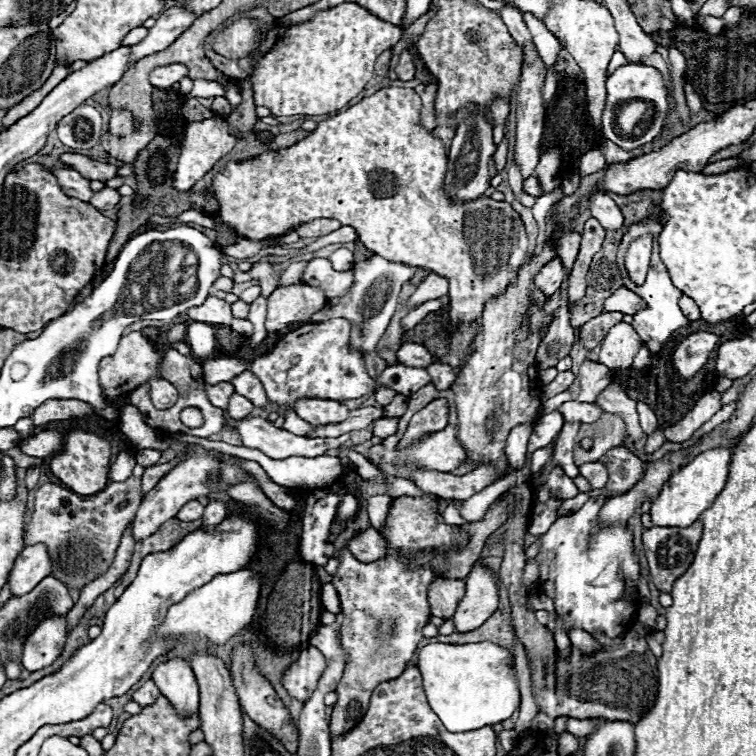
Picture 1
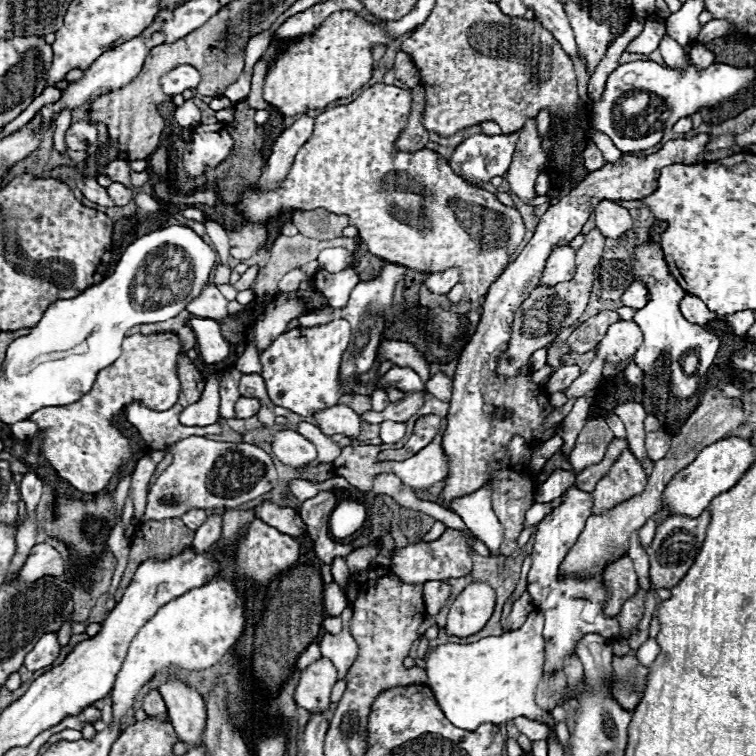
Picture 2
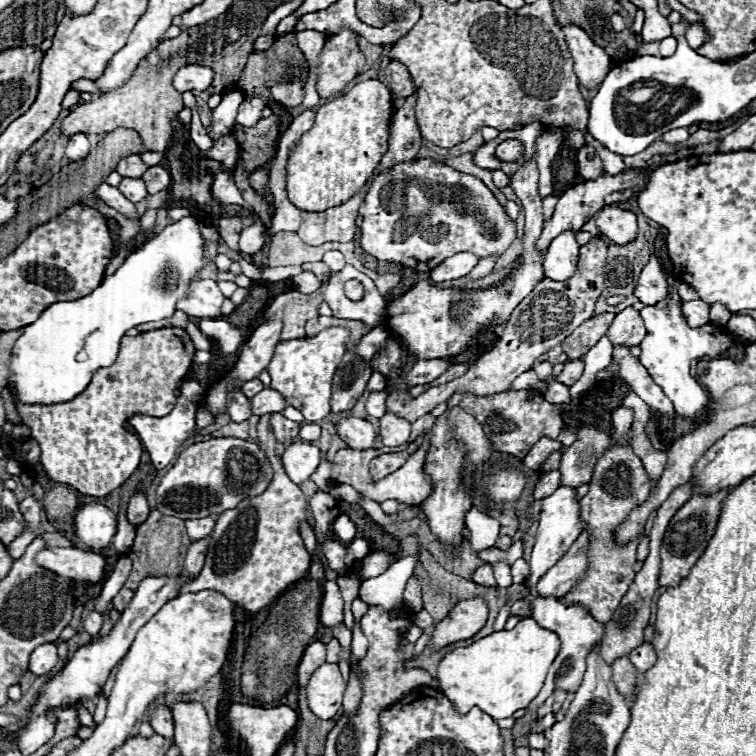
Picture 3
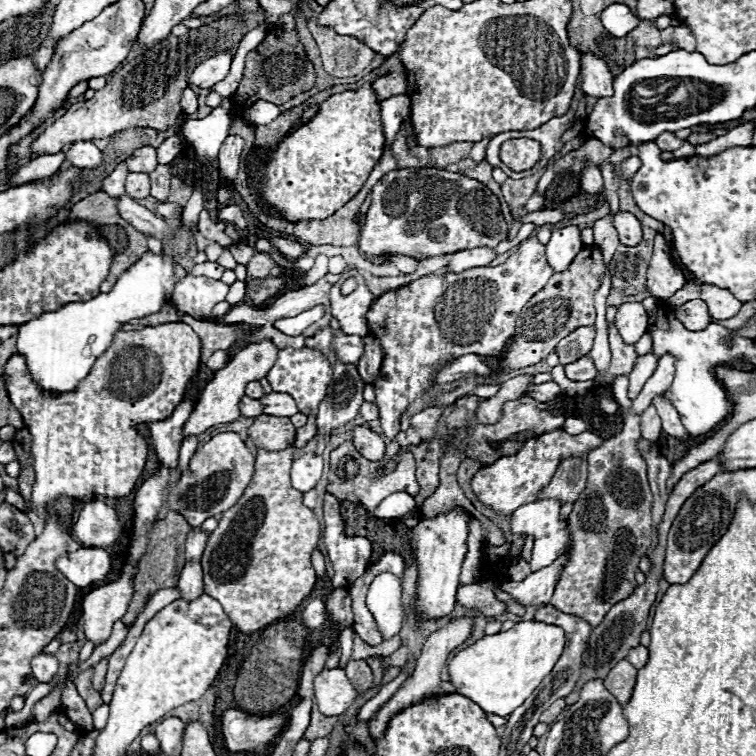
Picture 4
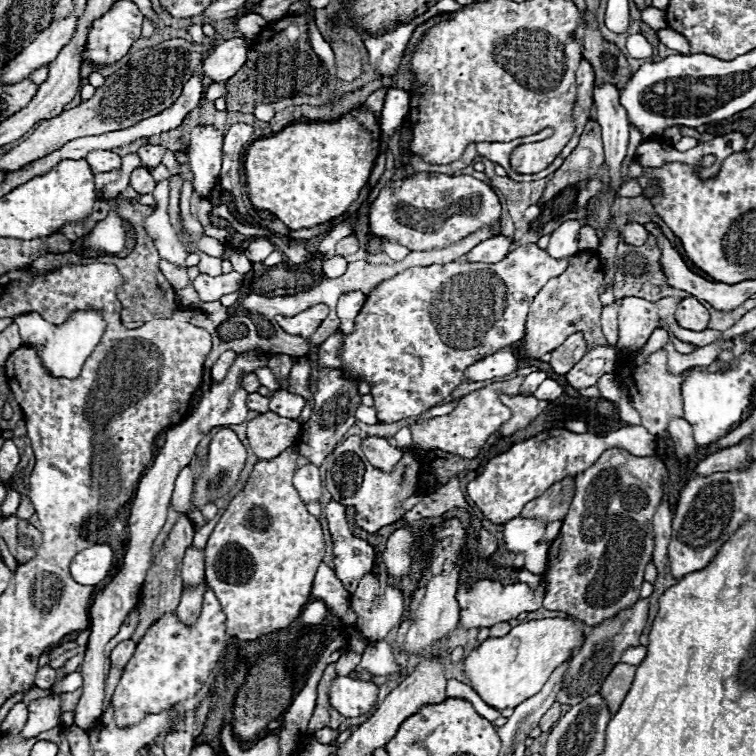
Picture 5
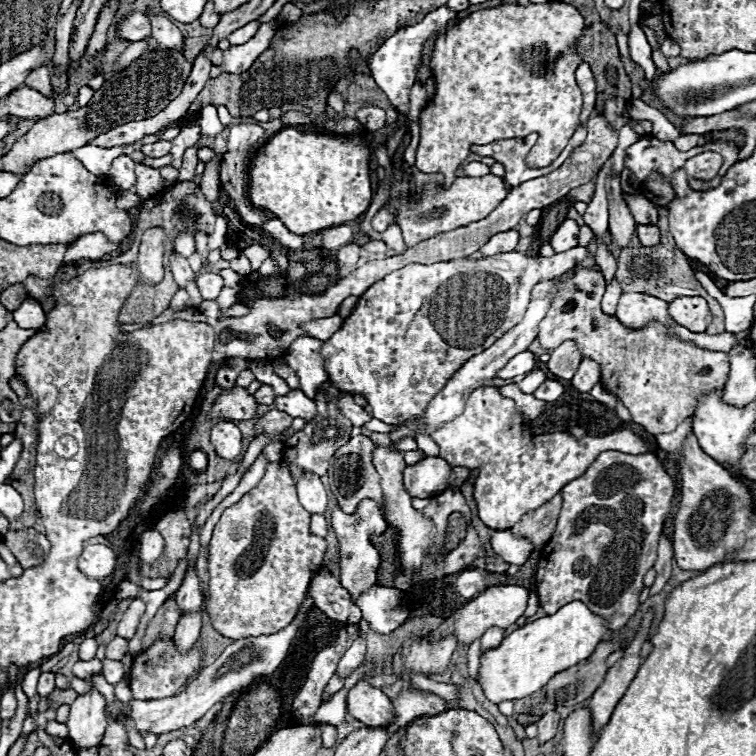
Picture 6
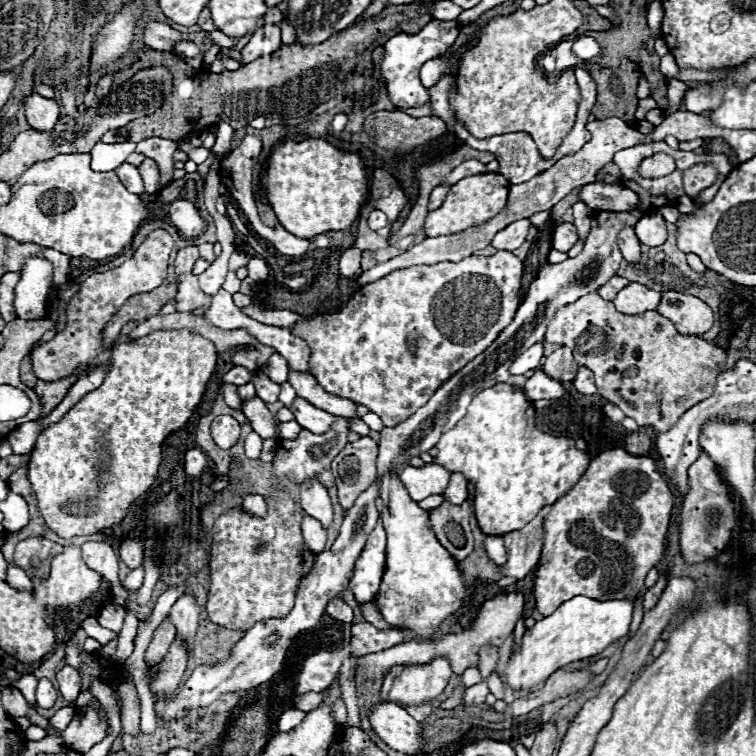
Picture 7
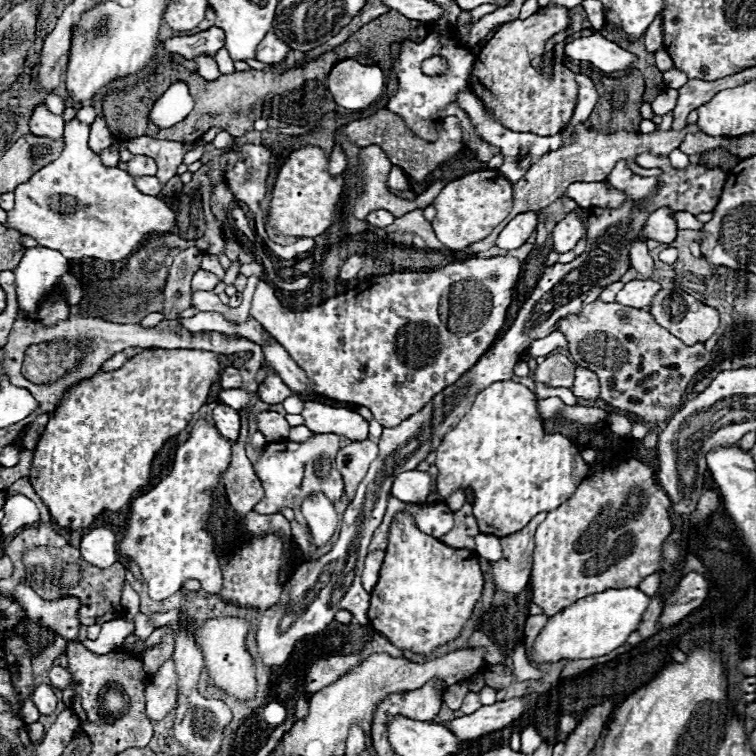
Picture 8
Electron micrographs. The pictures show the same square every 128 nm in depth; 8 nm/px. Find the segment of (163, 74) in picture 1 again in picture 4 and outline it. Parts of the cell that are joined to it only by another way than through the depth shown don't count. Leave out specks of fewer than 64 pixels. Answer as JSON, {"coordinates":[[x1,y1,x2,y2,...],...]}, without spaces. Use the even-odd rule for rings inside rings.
{"coordinates":[[222,50,216,56,200,62,194,72,190,74,190,86,198,86,198,88,212,88,214,84,222,82,228,72,230,72,230,62,232,62,232,54,230,50]]}

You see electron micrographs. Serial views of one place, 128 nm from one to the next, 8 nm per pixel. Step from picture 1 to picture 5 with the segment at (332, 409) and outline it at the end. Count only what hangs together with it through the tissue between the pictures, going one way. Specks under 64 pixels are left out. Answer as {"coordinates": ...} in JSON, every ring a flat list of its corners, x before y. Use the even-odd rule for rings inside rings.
{"coordinates":[[378,436,364,438,362,440,362,450,364,450,368,462,382,472,392,472,402,458,402,452,398,448,390,446,388,440,378,438]]}

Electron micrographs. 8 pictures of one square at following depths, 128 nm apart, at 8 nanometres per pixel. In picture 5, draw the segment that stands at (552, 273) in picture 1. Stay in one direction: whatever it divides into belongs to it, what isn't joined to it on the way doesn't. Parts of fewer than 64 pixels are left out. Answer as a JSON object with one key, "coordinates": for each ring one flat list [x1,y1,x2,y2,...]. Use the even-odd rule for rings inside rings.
{"coordinates":[[566,220,564,224,560,224,550,234,548,254,554,258,564,258,564,256,576,254,578,252,578,230,580,230,580,222,576,222,576,220]]}

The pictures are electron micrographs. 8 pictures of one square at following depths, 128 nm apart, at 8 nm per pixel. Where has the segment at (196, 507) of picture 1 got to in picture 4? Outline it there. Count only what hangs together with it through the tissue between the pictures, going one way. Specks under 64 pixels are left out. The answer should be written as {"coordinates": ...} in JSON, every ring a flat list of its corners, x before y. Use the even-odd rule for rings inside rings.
{"coordinates":[[212,516,202,526,194,528,186,538,186,562,200,562,204,546,208,542,208,534,218,526,218,520]]}

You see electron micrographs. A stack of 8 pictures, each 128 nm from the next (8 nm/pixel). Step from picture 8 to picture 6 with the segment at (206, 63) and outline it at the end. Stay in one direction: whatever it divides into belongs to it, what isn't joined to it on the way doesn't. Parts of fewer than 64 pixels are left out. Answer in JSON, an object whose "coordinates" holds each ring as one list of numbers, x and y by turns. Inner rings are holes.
{"coordinates":[[146,12,146,16,152,22,152,38,156,38,160,46,168,50,184,50,184,36,172,22,168,22,164,16,156,16,150,12]]}

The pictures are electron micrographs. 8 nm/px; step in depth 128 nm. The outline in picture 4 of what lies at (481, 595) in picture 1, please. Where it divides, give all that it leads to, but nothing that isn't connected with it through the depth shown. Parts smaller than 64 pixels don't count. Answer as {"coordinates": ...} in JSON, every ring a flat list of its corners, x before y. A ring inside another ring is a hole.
{"coordinates":[[464,616,464,618,460,618,460,620,452,620,448,626,440,628,438,632,434,632,434,634,426,640,426,644,424,644,424,648,422,648,422,654,420,654,420,658,416,660,416,668,414,668,412,676,408,676,408,680,394,692,394,696,378,710,378,714,368,722,368,732,370,732,370,736,372,736,374,740,378,740,378,738,382,738,382,736,386,734,388,722,390,722,396,714,400,714,402,710,410,708,412,704,422,702,422,700,428,698,428,696,442,694,442,690,440,690,440,682,442,682,440,674,442,674,442,668,444,668,444,664,446,664,446,660,448,660,448,654,450,654,456,646,460,646,460,644,470,636,472,624,474,624,474,622,472,622,470,616]]}

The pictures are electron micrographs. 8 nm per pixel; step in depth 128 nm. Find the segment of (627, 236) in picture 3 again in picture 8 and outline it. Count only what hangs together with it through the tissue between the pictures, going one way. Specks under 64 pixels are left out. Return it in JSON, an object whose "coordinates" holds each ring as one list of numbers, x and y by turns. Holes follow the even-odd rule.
{"coordinates":[[658,208,654,214,650,214,644,234,650,240,656,240,660,244,670,244,678,236,678,224,674,218,674,212,670,208]]}

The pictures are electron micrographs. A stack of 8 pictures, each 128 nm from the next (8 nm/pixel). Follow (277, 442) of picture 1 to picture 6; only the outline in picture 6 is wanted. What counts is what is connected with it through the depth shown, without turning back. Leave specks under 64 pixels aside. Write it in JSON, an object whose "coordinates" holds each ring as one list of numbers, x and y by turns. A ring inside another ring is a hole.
{"coordinates":[[304,474,298,480,296,488,298,488,298,498,300,498,302,506,310,514,326,514,328,498,326,498,326,490,316,474]]}

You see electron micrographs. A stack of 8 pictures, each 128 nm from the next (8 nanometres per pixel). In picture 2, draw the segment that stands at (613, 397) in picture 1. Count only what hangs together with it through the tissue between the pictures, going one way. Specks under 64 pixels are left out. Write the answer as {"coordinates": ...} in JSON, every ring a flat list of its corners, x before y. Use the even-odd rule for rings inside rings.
{"coordinates":[[624,402,618,404,614,408,614,414,622,418,622,422,626,424,626,432,628,432,628,444,630,444,630,452,638,458,638,460,650,460,648,458,648,450,646,450,646,430,644,430,644,420,646,420,646,410,642,404,636,402]]}

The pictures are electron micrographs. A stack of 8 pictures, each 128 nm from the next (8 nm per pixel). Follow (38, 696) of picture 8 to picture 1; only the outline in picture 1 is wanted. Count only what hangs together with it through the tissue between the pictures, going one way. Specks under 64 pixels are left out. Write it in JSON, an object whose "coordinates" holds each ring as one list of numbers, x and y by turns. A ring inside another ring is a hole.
{"coordinates":[[46,618,30,634,24,646,22,664,26,670,36,672,50,666,66,644,66,620,64,618]]}

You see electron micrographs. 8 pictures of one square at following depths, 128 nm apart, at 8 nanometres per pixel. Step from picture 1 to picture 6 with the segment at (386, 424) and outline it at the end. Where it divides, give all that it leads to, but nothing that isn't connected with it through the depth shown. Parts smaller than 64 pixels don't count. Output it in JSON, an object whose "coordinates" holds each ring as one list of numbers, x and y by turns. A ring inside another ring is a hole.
{"coordinates":[[582,246,550,258,530,258,522,252,504,252,484,258,458,258,436,264,408,264,372,284,358,300,338,332,322,344,324,370,330,382,348,394,360,394,374,410,374,418,386,424,400,424,426,410,430,398,460,370,474,354,490,348,514,322,522,320,530,302,532,286,544,278,560,276,586,256]]}

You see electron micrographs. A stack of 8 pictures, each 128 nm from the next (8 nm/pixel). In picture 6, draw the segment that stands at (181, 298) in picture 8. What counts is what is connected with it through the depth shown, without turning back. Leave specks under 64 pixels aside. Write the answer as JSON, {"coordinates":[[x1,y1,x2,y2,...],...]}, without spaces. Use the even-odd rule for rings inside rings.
{"coordinates":[[180,234,180,236,174,240,174,250,176,250,180,256,184,256,184,258,192,256,192,254,194,254,194,236,192,236,192,234]]}

